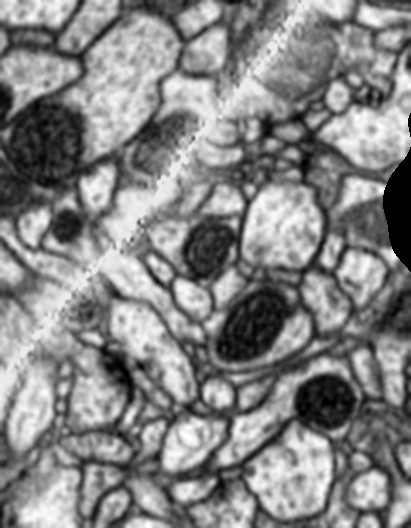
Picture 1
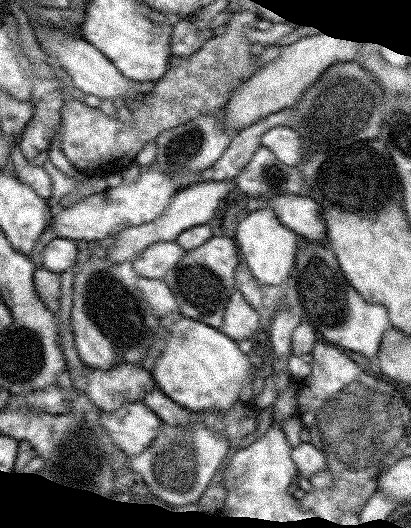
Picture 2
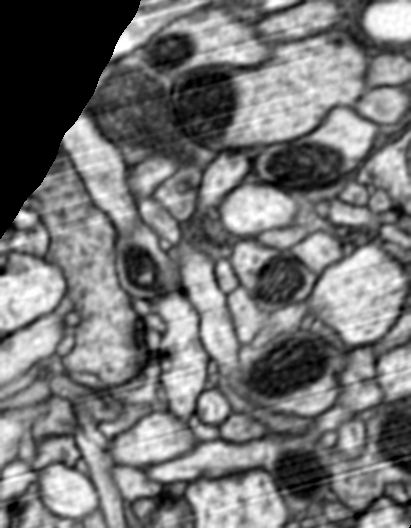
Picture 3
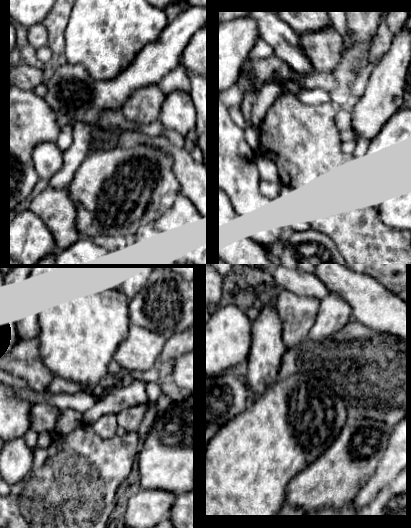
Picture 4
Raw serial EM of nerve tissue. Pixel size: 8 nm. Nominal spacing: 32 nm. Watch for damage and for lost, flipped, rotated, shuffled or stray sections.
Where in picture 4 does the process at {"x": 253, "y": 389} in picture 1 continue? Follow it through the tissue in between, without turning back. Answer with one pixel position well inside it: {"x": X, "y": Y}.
{"x": 144, "y": 104}

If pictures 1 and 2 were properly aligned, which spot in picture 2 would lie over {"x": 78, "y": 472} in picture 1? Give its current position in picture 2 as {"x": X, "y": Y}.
{"x": 24, "y": 98}

